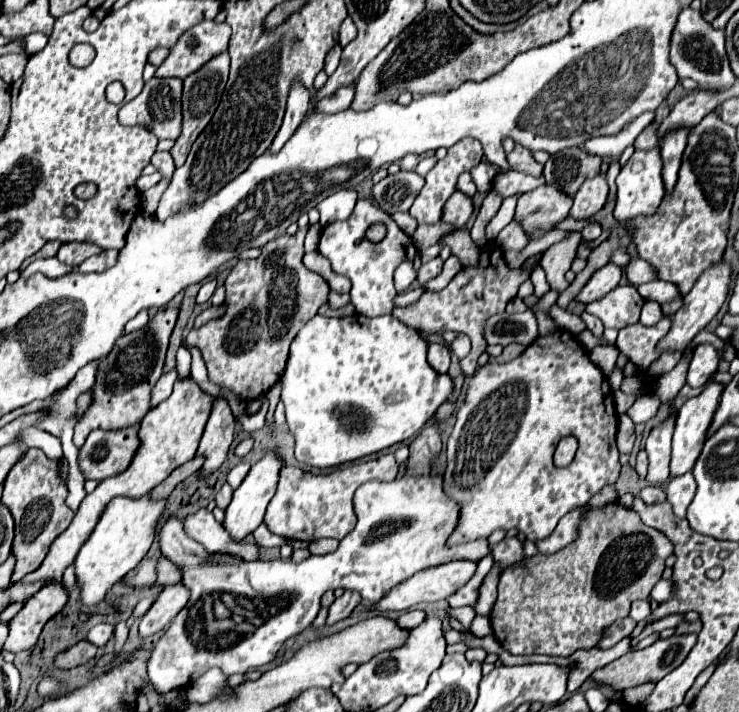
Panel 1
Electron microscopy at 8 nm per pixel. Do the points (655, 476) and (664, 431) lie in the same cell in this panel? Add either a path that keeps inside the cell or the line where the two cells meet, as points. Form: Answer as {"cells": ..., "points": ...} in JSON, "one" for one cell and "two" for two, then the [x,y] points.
{"cells":"one","points":[[660,467]]}

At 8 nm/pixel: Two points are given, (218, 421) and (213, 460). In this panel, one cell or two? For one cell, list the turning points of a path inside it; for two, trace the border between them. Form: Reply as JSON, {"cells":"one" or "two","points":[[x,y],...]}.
{"cells":"one","points":[[216,439]]}

